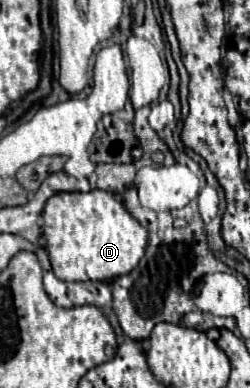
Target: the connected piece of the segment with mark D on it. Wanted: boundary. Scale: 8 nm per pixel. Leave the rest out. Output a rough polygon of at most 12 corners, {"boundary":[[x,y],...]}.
{"boundary":[[105,190],[57,192],[43,236],[57,278],[106,281],[147,228]]}

